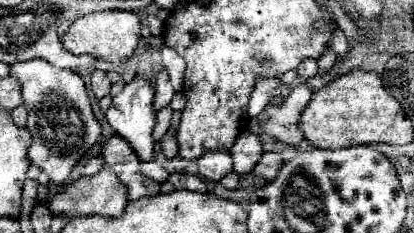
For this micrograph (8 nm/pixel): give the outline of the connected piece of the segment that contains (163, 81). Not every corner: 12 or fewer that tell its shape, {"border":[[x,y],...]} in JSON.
{"border":[[167,70],[155,76],[155,110],[171,102],[173,86]]}

